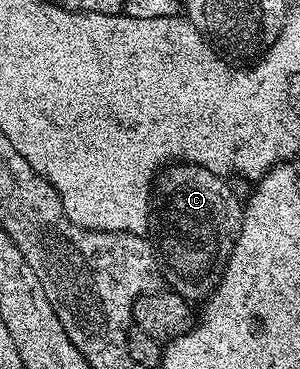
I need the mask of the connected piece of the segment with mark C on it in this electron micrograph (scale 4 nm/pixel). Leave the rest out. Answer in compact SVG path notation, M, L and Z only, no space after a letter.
M170 164L162 169L153 184L155 225L151 234L161 263L163 282L168 289L183 296L190 304L201 304L211 297L213 289L221 282L241 231L241 221L245 215L243 202L242 199L237 199L236 192L225 182L228 181L222 175L202 166Z

